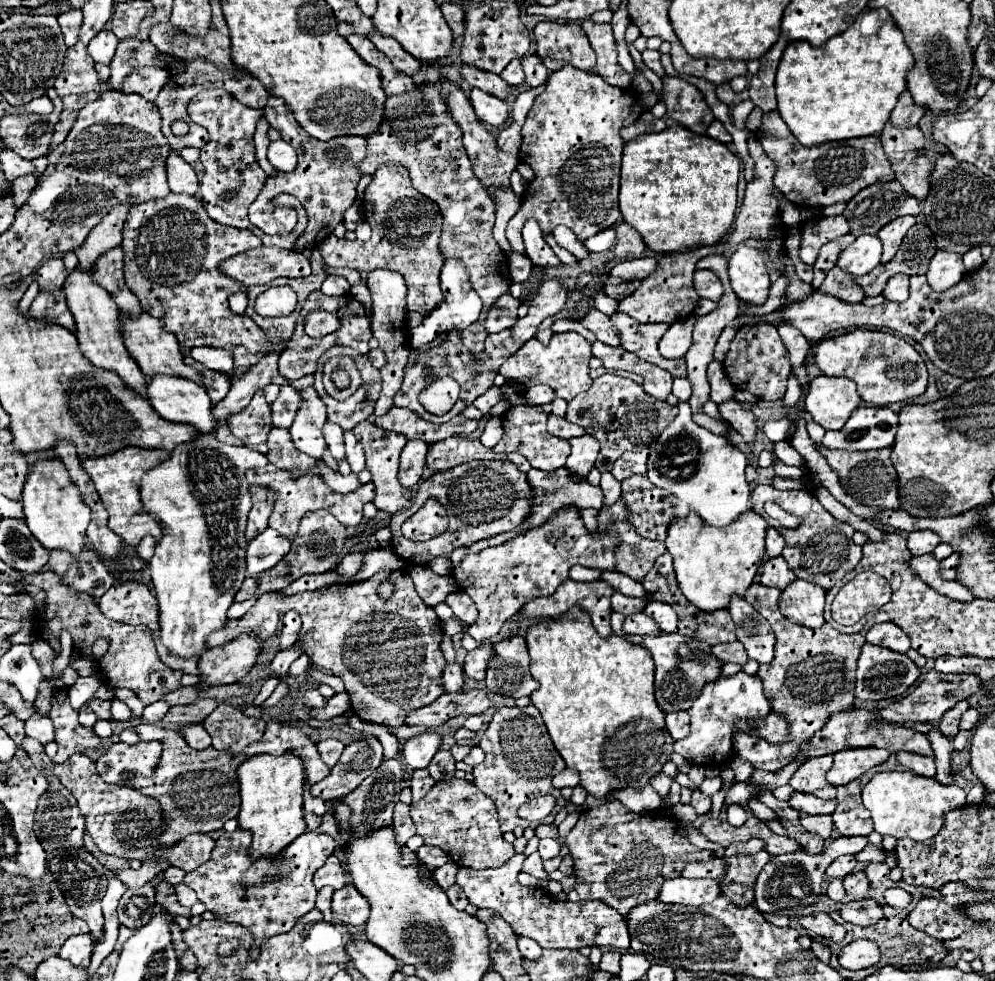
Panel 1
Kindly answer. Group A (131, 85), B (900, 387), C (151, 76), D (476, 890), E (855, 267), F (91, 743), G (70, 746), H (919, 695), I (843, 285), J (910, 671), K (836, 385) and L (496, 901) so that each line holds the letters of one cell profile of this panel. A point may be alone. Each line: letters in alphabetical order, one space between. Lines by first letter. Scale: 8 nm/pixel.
A C
B
D L
E
F G
H
I
J
K

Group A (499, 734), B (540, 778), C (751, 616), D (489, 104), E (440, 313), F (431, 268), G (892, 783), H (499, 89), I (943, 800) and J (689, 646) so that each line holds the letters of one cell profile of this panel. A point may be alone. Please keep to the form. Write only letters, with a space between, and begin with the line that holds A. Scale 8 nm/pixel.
A B
C
D
E
F
G I
H
J

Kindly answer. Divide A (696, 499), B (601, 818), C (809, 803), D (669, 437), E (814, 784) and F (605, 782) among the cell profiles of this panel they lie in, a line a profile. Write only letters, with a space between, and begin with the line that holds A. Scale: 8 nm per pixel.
A D
B
C
E
F

